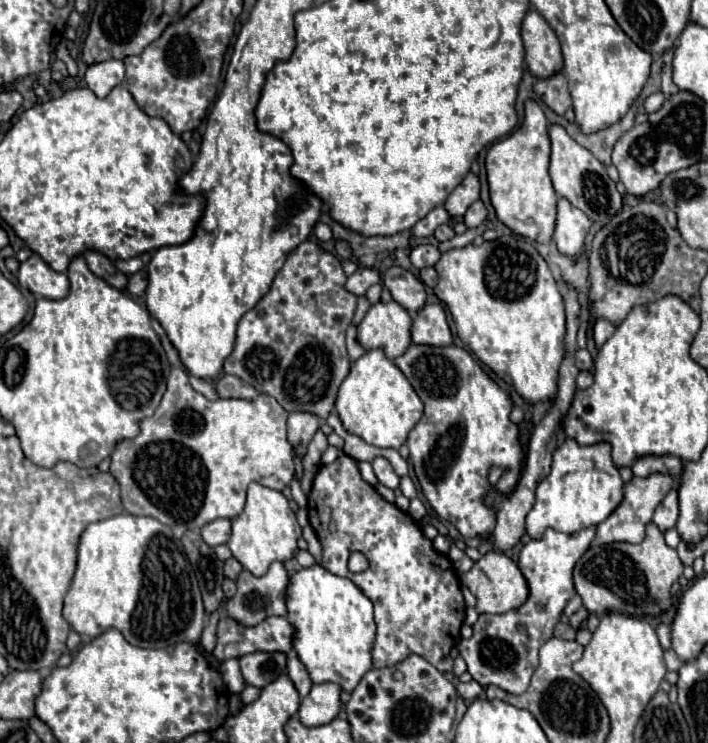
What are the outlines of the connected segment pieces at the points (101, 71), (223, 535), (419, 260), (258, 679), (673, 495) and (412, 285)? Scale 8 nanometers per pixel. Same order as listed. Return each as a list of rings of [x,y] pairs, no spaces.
[[[105,60],[87,66],[85,82],[99,98],[105,98],[111,88],[123,82],[123,76],[125,76],[125,66],[121,60]]]
[[[217,518],[215,522],[209,522],[207,526],[201,528],[201,536],[209,546],[227,544],[229,534],[231,534],[231,520],[227,518]]]
[[[419,244],[411,250],[411,264],[415,268],[425,268],[425,266],[435,266],[435,262],[439,260],[441,252],[437,246],[433,244]]]
[[[253,652],[239,658],[245,684],[263,688],[285,672],[285,654],[279,652]]]
[[[671,488],[667,492],[667,496],[663,498],[663,502],[655,508],[655,516],[653,516],[653,522],[665,532],[669,528],[675,526],[677,522],[677,516],[679,516],[679,506],[677,506],[677,490]]]
[[[401,266],[387,268],[383,274],[383,284],[391,290],[393,300],[399,302],[409,312],[417,312],[425,304],[423,282],[413,272]]]

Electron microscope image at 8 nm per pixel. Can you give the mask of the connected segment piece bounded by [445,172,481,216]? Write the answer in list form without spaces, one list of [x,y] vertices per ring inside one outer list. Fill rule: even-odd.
[[[469,172],[465,176],[465,180],[449,194],[447,202],[445,202],[445,208],[451,216],[463,216],[467,212],[467,208],[479,198],[479,192],[481,192],[481,182],[477,178],[477,174]]]

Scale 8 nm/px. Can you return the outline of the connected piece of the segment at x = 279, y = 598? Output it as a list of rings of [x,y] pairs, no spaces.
[[[273,562],[269,566],[267,574],[263,574],[263,576],[253,576],[249,570],[243,570],[235,580],[235,584],[237,584],[235,596],[231,600],[227,600],[229,618],[233,618],[241,626],[257,626],[259,622],[267,620],[269,616],[285,616],[287,614],[287,606],[285,606],[287,582],[289,582],[289,576],[287,576],[283,562]]]

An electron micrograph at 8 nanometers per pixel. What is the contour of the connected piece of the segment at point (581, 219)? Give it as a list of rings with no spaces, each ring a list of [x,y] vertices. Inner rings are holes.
[[[559,198],[557,202],[557,224],[555,224],[555,242],[559,252],[563,254],[579,254],[583,250],[585,236],[591,228],[591,220],[583,210],[571,206],[567,198]]]

